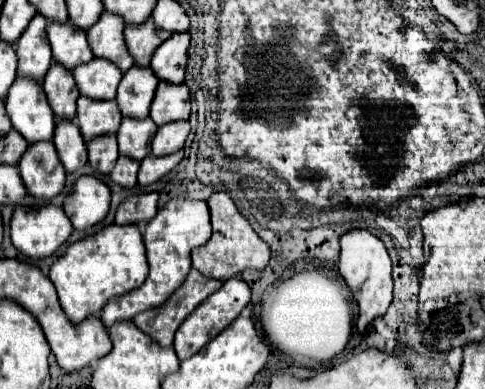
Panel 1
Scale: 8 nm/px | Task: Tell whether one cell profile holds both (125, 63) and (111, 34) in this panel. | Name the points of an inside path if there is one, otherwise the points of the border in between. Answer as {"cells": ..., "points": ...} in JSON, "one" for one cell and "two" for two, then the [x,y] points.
{"cells":"one","points":[[112,48]]}

